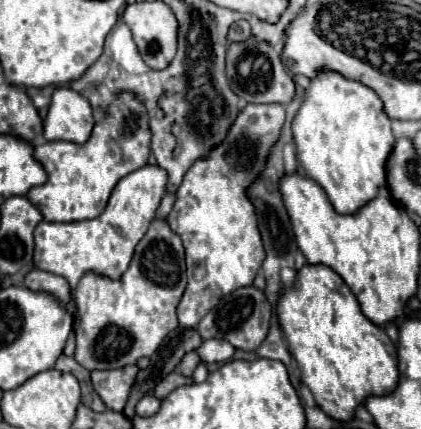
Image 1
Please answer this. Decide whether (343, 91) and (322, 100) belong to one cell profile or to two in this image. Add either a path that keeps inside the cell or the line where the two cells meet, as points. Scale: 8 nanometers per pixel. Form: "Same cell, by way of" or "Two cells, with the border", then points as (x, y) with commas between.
Same cell, by way of (333, 100)

